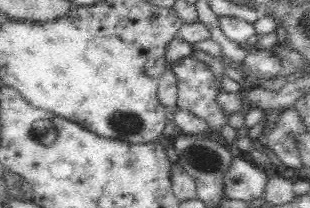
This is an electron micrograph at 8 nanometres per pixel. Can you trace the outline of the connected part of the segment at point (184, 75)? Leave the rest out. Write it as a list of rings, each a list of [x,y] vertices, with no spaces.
[[[182,57],[171,65],[172,71],[178,80],[178,101],[177,106],[185,111],[189,111],[196,115],[201,120],[205,121],[207,130],[205,134],[213,138],[221,137],[221,130],[225,125],[228,125],[227,111],[230,109],[222,108],[218,102],[218,95],[223,90],[221,84],[216,81],[215,75],[211,68],[192,57]]]

